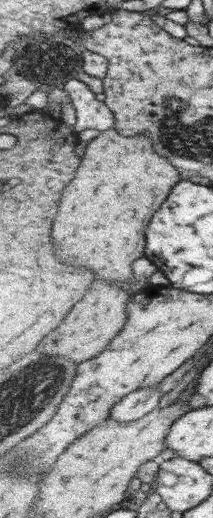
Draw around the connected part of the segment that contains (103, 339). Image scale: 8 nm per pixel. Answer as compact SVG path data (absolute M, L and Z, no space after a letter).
M105 281L93 283L89 295L85 295L85 299L77 303L77 307L73 307L73 311L69 313L69 319L65 319L65 323L57 331L53 331L49 339L45 339L45 343L41 343L41 353L65 355L75 361L89 361L97 357L107 349L111 339L119 335L121 329L126 326L125 321L129 317L127 301L129 301L127 291L115 289Z

